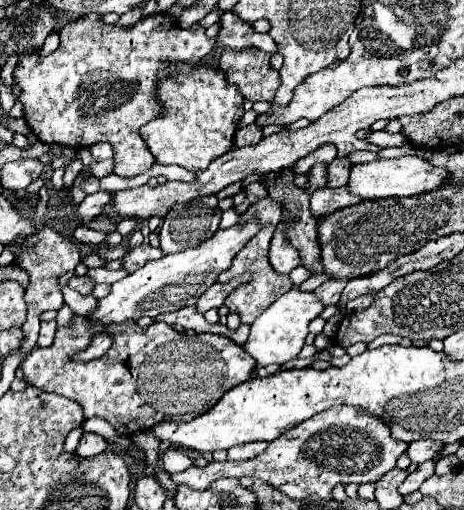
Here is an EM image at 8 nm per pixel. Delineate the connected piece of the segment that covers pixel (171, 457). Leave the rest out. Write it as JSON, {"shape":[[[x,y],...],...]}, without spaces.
{"shape":[[[168,448],[164,452],[164,456],[162,456],[162,468],[166,472],[170,472],[170,474],[182,472],[182,470],[186,470],[190,466],[206,466],[206,464],[208,464],[208,460],[204,456],[200,456],[198,460],[192,460],[192,458],[188,458],[184,452],[180,452],[176,448]]]}

